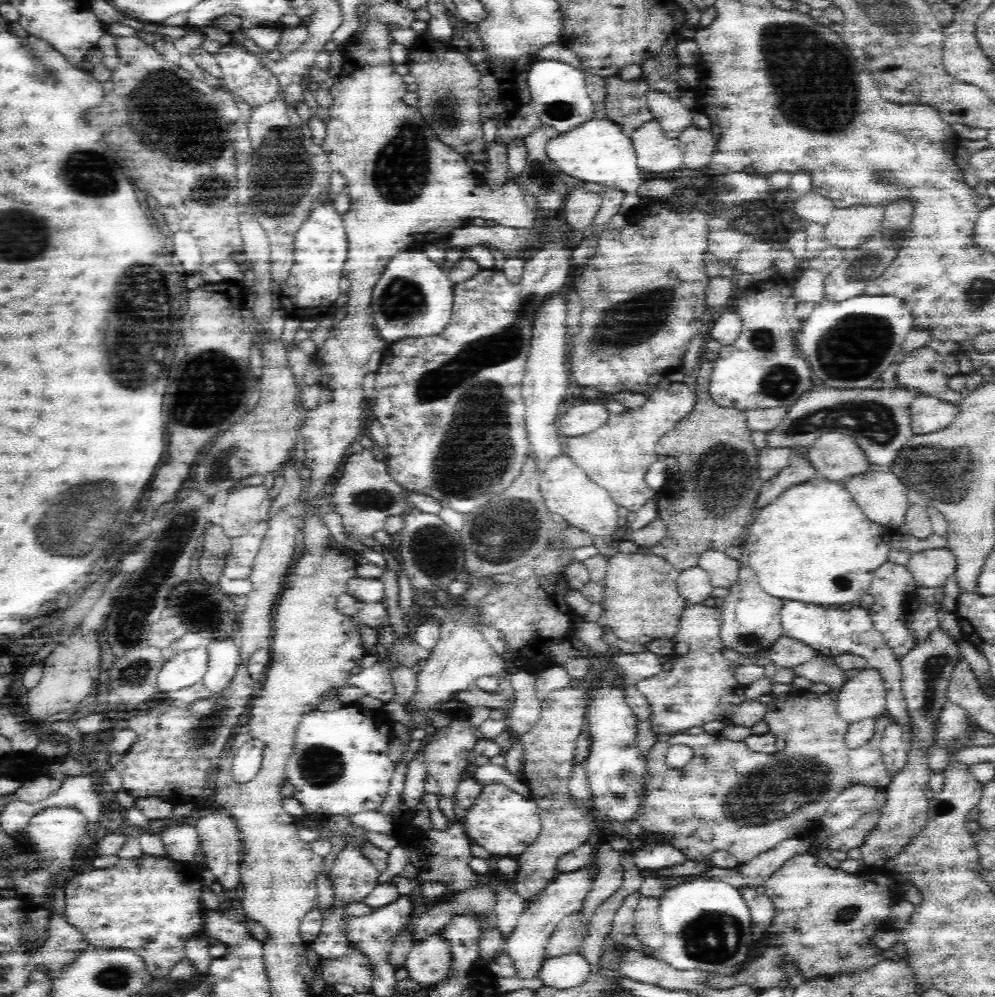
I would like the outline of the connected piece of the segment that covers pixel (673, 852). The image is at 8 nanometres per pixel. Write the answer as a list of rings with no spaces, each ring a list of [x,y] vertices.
[[[650,846],[650,848],[636,850],[636,868],[642,870],[644,874],[658,872],[670,866],[680,866],[684,864],[684,860],[690,858],[674,846]]]

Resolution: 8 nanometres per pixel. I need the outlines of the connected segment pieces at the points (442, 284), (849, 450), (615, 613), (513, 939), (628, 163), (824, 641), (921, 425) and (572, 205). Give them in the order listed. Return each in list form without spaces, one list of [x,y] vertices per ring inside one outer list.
[[[406,250],[390,260],[372,294],[374,324],[382,340],[396,342],[406,336],[438,336],[450,324],[454,314],[454,282],[448,272],[432,262],[426,252]]]
[[[840,432],[822,434],[810,448],[806,448],[806,456],[820,480],[836,484],[844,484],[850,476],[866,474],[872,466],[858,444]]]
[[[636,552],[608,558],[608,572],[602,582],[604,600],[600,602],[604,608],[604,628],[614,632],[616,638],[632,644],[648,644],[652,640],[676,640],[678,636],[678,620],[688,602],[682,600],[676,580],[680,578],[680,570],[674,568],[666,558],[656,556],[652,552]]]
[[[590,860],[584,868],[580,868],[576,872],[560,874],[526,908],[526,912],[518,920],[516,930],[506,938],[506,948],[504,948],[504,952],[508,954],[508,958],[512,958],[516,970],[518,970],[518,978],[522,978],[522,980],[528,980],[528,978],[534,978],[534,976],[538,978],[538,972],[540,972],[542,964],[546,962],[546,948],[548,948],[550,936],[554,934],[554,930],[558,928],[558,924],[566,916],[580,912],[584,908],[584,900],[586,900],[588,892],[592,890],[592,884],[596,882],[596,874],[598,874],[598,862],[596,860]]]
[[[588,120],[570,132],[550,138],[546,142],[546,154],[558,170],[582,180],[584,184],[594,182],[596,186],[616,188],[628,194],[634,194],[642,184],[632,138],[626,136],[614,120]]]
[[[790,600],[790,602],[784,602],[784,608],[782,608],[782,628],[784,628],[784,638],[798,640],[800,644],[806,644],[808,648],[816,650],[820,656],[830,656],[830,658],[860,656],[868,662],[868,668],[882,670],[882,674],[886,674],[886,688],[888,688],[886,716],[890,716],[890,720],[900,722],[906,732],[910,730],[906,724],[908,714],[906,714],[906,702],[902,696],[900,660],[896,652],[890,648],[890,644],[886,642],[884,634],[876,628],[868,608],[864,606],[852,606],[850,610],[838,608],[838,606],[822,608],[818,604],[804,604],[798,600]]]
[[[922,394],[912,400],[908,412],[912,418],[914,436],[924,436],[948,428],[956,420],[960,406],[956,406],[954,402],[944,402],[942,398]]]
[[[570,186],[570,194],[564,202],[566,224],[572,226],[572,232],[576,232],[576,230],[584,232],[586,228],[592,226],[600,208],[602,208],[602,194],[600,192]]]

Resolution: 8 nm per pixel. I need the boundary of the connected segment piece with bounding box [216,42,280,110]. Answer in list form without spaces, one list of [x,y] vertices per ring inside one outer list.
[[[228,42],[218,50],[216,60],[228,90],[250,104],[252,110],[278,98],[280,80],[270,68],[258,62],[258,56],[250,54],[248,48],[234,48]]]

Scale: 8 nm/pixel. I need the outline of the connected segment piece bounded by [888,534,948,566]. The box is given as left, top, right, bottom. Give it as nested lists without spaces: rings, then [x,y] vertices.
[[[896,534],[890,542],[890,554],[888,554],[888,560],[894,562],[894,564],[902,564],[906,566],[908,564],[908,558],[914,554],[914,552],[926,552],[926,550],[936,550],[936,548],[946,548],[948,546],[948,538],[944,536],[928,536],[926,540],[918,540],[914,536],[900,536]]]

